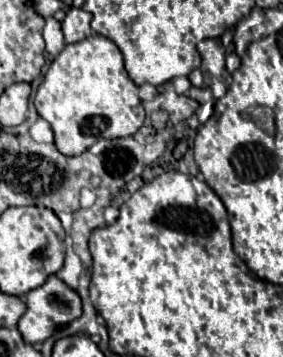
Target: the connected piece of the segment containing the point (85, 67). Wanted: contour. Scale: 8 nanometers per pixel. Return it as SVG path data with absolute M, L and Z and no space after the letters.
M100 34L68 44L52 60L42 84L38 86L34 106L38 114L50 122L56 146L62 154L82 154L100 138L130 136L144 124L138 86L124 70L118 46Z

